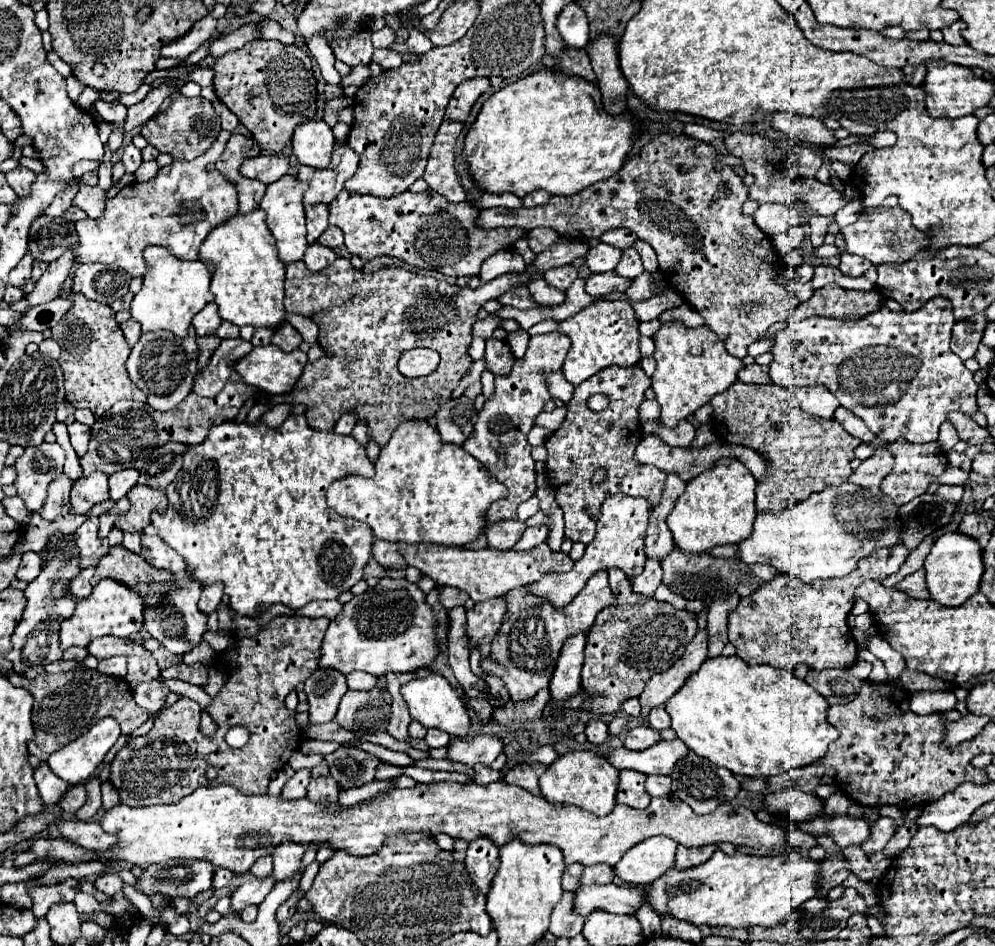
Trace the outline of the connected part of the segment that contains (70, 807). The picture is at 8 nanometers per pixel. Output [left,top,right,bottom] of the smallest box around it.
[61,785,87,815]

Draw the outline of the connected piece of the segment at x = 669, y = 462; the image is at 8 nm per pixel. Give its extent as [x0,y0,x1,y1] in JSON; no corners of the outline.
[635,435,767,481]

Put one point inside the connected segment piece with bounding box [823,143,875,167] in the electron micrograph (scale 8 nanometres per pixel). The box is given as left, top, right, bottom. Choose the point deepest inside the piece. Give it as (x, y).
(851, 154)

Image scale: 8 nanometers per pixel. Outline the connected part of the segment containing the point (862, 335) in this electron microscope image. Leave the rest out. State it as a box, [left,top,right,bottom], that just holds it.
[769,297,977,443]

